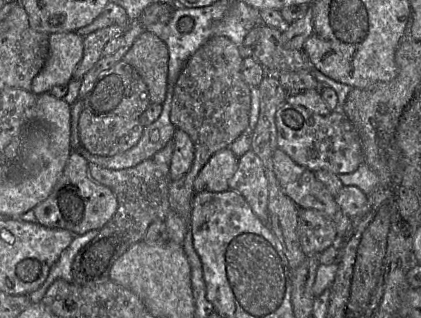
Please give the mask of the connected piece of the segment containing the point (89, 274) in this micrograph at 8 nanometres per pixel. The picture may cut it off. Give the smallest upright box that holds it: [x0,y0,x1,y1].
[72,158,171,286]

